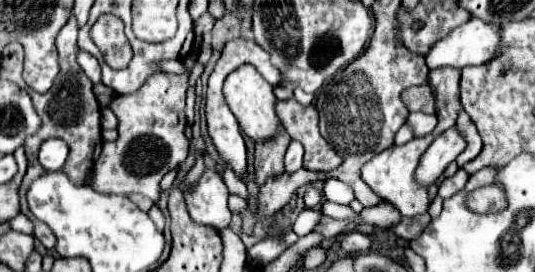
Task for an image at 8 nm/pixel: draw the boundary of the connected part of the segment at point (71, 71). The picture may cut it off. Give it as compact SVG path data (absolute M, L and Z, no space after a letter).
M71 17L65 23L65 27L59 31L59 35L55 39L55 45L57 45L59 61L61 61L61 73L59 73L57 83L45 95L35 93L35 91L29 91L31 99L33 99L33 105L35 105L35 111L43 119L43 125L41 125L41 131L37 135L33 135L33 137L29 137L25 141L25 153L27 153L27 159L29 159L29 169L27 169L27 173L23 177L23 183L21 183L21 189L19 189L21 213L27 215L33 221L33 225L35 225L33 237L39 239L43 243L43 247L49 249L49 251L55 247L55 235L51 233L51 229L45 227L45 223L39 223L31 215L31 211L27 209L27 201L25 201L25 193L27 193L29 183L41 175L39 173L37 151L39 151L41 143L47 141L47 139L53 139L53 137L63 139L69 145L69 175L71 177L77 177L77 179L85 179L87 171L93 167L95 159L99 157L101 143L103 143L103 139L101 139L101 125L99 125L101 113L99 113L99 103L97 103L95 93L93 93L93 83L87 79L87 75L83 73L83 69L75 61L77 51L79 51L79 47L77 47L77 23L75 23L75 17Z

